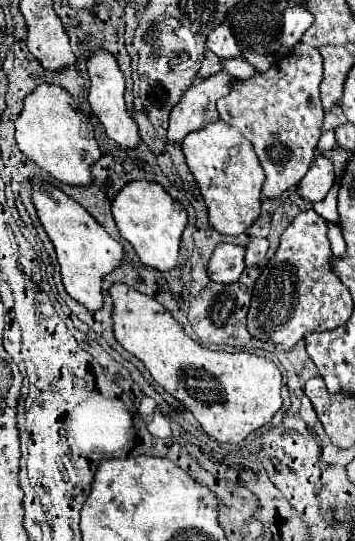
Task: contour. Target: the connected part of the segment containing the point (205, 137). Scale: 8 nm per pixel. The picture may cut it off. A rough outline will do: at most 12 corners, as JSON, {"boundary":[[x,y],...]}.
{"boundary":[[216,121],[182,151],[210,225],[240,235],[266,175],[250,141]]}

